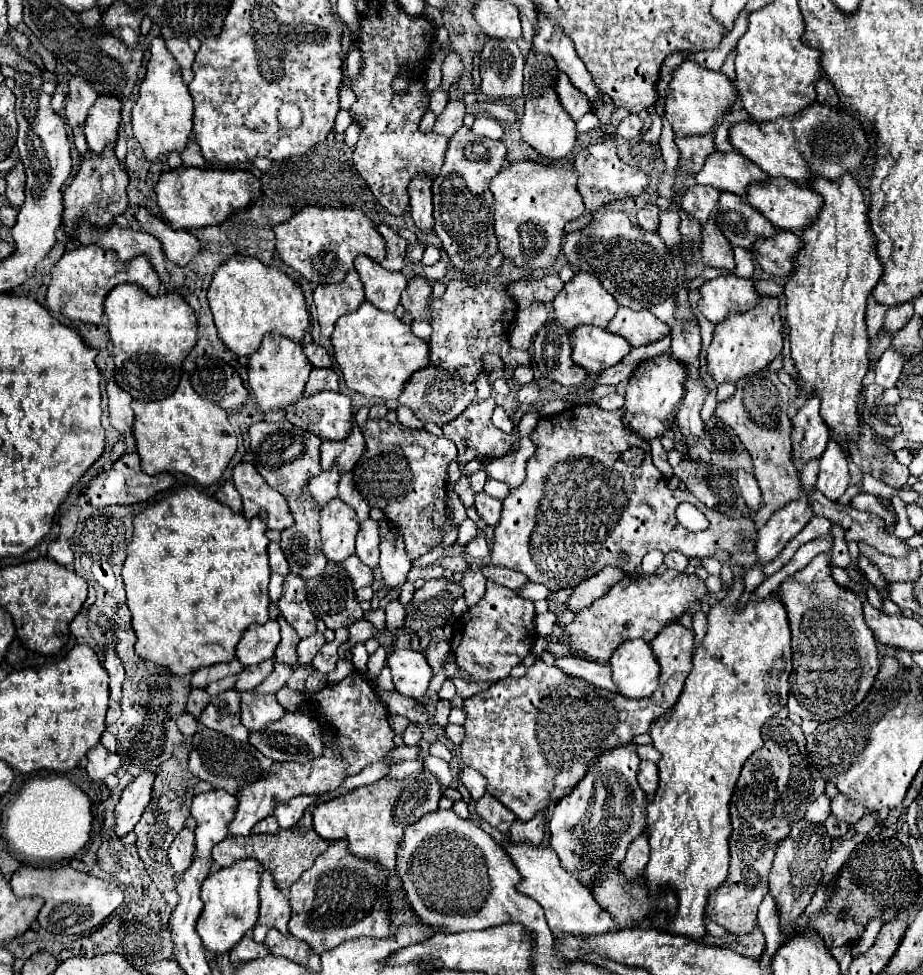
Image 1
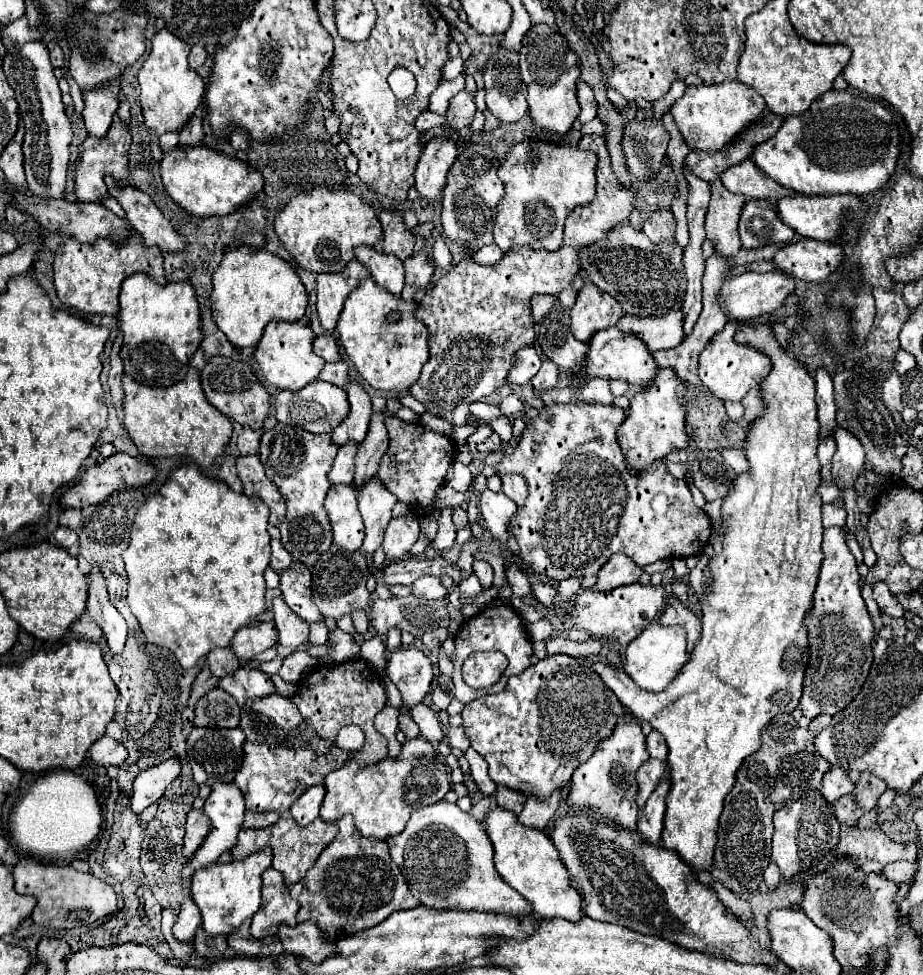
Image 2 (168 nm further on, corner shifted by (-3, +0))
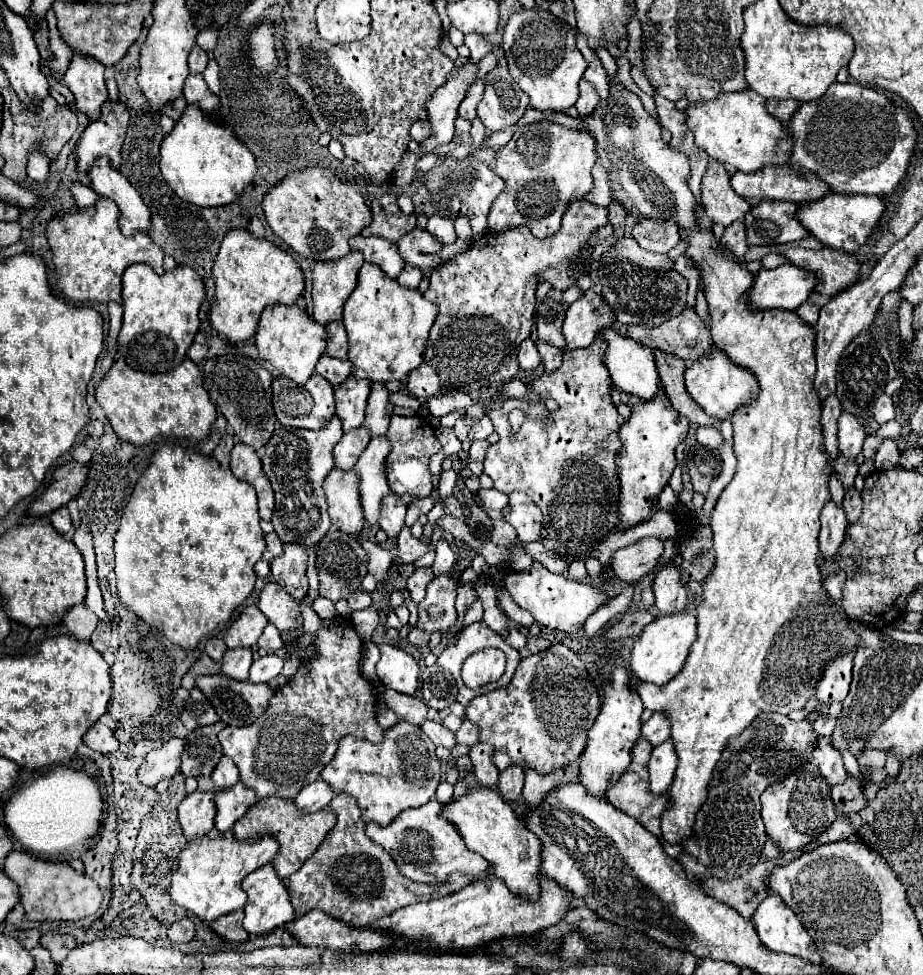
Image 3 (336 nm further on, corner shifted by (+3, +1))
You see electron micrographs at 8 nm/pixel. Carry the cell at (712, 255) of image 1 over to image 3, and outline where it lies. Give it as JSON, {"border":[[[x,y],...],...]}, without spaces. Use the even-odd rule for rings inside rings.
{"border":[[[717,160],[709,162],[709,168],[703,176],[701,204],[705,208],[705,214],[711,218],[711,222],[719,222],[723,226],[741,220],[751,208],[745,198],[733,192],[729,184],[729,172]]]}

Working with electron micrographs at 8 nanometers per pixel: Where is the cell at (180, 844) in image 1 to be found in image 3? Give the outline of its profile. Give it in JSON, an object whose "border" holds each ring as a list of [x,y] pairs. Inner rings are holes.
{"border":[[[195,790],[187,794],[187,798],[179,804],[179,822],[183,826],[183,834],[187,840],[197,836],[205,836],[215,826],[215,792]]]}

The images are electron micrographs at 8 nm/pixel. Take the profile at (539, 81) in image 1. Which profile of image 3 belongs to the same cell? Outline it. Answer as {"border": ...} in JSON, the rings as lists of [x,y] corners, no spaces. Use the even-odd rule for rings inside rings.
{"border":[[[537,6],[531,10],[523,8],[513,12],[507,20],[501,48],[505,50],[513,80],[519,82],[521,90],[529,96],[531,108],[563,112],[577,102],[577,84],[587,68],[587,62],[577,50],[577,32],[571,28],[571,24]]]}

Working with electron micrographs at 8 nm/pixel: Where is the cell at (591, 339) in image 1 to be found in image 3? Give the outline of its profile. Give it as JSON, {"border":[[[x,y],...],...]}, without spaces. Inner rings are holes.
{"border":[[[607,330],[605,338],[607,338],[609,348],[603,356],[603,362],[605,362],[605,366],[611,374],[611,380],[613,380],[615,388],[619,388],[621,392],[629,392],[633,396],[639,396],[641,400],[651,400],[663,388],[657,366],[655,366],[653,350],[649,346],[643,346],[643,344],[631,340],[631,338],[619,336],[615,330]]]}

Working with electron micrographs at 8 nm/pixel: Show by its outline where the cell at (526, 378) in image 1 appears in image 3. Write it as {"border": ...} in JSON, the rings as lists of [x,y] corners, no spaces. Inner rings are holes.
{"border":[[[527,338],[527,340],[521,342],[517,358],[519,358],[519,366],[523,370],[535,370],[541,364],[541,356],[539,356],[537,346],[535,346],[535,342],[531,338]]]}

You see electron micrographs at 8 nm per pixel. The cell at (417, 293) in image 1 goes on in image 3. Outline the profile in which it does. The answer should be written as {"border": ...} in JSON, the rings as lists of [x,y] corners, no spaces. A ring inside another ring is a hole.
{"border":[[[415,228],[411,232],[407,232],[401,242],[397,242],[399,246],[399,254],[401,258],[421,270],[429,270],[433,266],[441,264],[441,242],[437,242],[437,238],[433,238],[427,230]]]}

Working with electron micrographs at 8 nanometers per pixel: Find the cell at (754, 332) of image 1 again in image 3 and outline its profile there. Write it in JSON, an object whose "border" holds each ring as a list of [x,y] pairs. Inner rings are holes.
{"border":[[[713,348],[709,358],[699,358],[697,362],[689,364],[685,370],[685,386],[691,398],[717,422],[731,418],[737,408],[751,404],[759,394],[759,386],[753,374],[741,370],[741,366],[733,366],[733,362],[729,362],[729,358],[725,358],[725,354],[721,354],[717,348]]]}

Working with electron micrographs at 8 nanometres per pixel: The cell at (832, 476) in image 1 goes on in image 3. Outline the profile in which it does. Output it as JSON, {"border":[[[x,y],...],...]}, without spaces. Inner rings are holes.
{"border":[[[843,412],[839,416],[839,452],[841,454],[845,454],[847,458],[857,458],[857,454],[861,454],[865,436],[867,436],[865,428],[853,414]]]}

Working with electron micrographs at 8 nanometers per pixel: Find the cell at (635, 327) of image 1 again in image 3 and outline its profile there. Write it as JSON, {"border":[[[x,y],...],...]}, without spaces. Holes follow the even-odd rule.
{"border":[[[687,308],[677,318],[671,318],[655,328],[629,326],[627,336],[639,344],[659,348],[683,360],[697,360],[713,350],[709,330],[693,308]]]}

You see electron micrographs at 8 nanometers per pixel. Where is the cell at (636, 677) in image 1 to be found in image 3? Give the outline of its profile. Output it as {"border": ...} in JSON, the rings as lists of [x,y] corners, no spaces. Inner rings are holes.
{"border":[[[691,610],[657,618],[649,626],[645,626],[645,630],[639,634],[639,638],[633,644],[631,672],[643,682],[651,682],[657,686],[667,684],[683,670],[685,658],[689,654],[691,644],[695,642],[695,636],[697,636],[697,616]]]}

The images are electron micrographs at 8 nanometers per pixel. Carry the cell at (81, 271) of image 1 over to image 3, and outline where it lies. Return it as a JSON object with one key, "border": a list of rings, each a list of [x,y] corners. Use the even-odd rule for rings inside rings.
{"border":[[[99,198],[89,208],[73,208],[71,212],[63,212],[59,216],[53,216],[47,222],[47,240],[53,250],[53,262],[55,262],[55,274],[57,274],[57,288],[61,294],[69,300],[95,300],[95,302],[121,302],[121,276],[127,266],[143,262],[149,264],[157,274],[163,274],[163,250],[157,246],[145,232],[135,232],[133,236],[123,236],[117,226],[117,204],[111,202],[111,198]]]}

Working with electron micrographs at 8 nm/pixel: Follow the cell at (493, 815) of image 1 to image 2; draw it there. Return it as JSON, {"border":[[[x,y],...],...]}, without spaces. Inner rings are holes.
{"border":[[[497,787],[495,799],[497,799],[499,807],[503,807],[503,809],[515,813],[515,815],[521,813],[521,809],[523,809],[523,805],[527,801],[525,795],[515,795],[513,791],[507,791],[507,787]]]}

